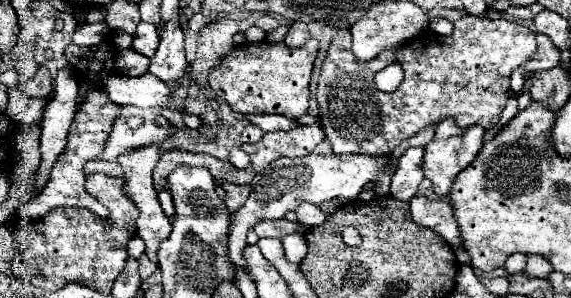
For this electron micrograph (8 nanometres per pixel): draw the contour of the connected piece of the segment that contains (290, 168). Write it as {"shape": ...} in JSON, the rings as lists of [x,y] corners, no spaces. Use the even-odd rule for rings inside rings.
{"shape":[[[308,154],[304,158],[278,158],[268,168],[258,172],[251,183],[250,198],[232,218],[232,232],[228,236],[228,256],[236,266],[240,266],[246,274],[248,264],[242,256],[246,246],[246,234],[262,220],[278,220],[284,218],[288,210],[296,210],[300,202],[312,202],[320,206],[322,202],[344,196],[346,200],[356,200],[360,190],[372,182],[374,192],[380,196],[390,194],[390,180],[394,174],[394,166],[390,166],[390,156],[362,156],[362,154]]]}

